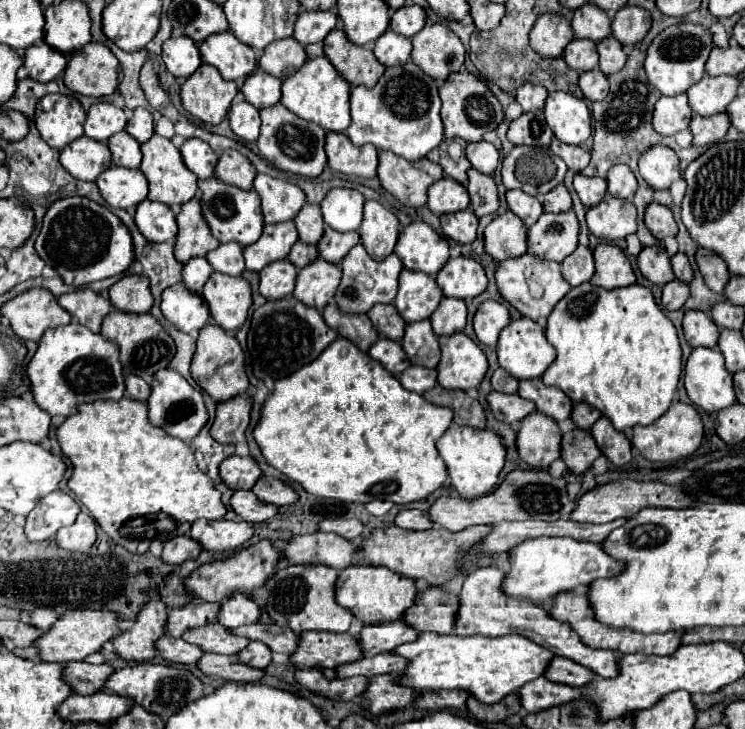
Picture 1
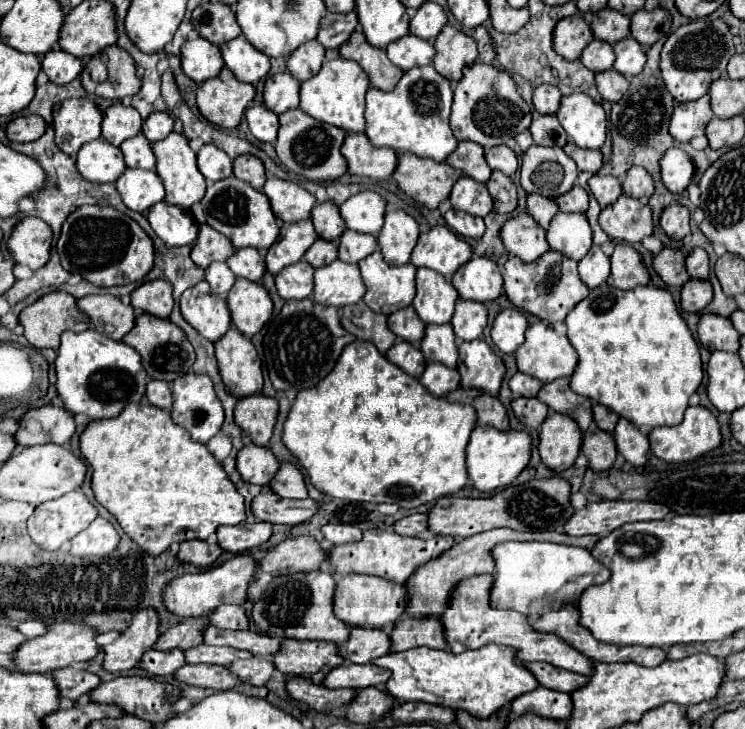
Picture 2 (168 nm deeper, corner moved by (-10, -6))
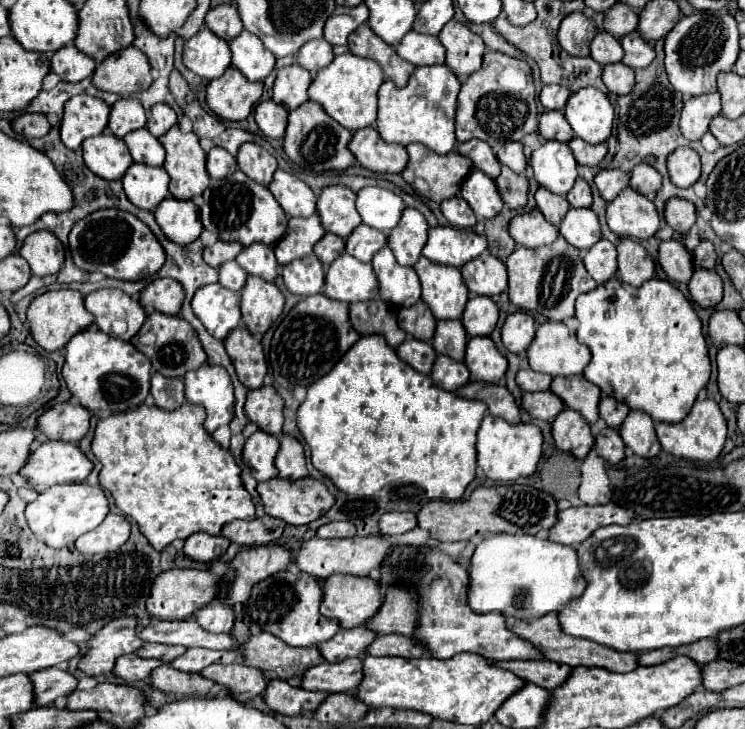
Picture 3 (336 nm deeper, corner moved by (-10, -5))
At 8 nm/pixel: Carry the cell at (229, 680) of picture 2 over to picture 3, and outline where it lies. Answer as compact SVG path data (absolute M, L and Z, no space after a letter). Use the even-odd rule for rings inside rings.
M164 664L164 666L158 666L150 674L150 686L166 694L194 696L194 694L208 694L214 682L202 678L200 674L186 674L186 672L174 670L172 666Z

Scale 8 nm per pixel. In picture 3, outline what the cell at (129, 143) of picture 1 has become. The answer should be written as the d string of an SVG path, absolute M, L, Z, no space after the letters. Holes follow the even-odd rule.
M140 128L132 134L126 134L124 142L126 142L134 162L142 162L142 164L150 164L150 166L162 166L164 146L146 128Z

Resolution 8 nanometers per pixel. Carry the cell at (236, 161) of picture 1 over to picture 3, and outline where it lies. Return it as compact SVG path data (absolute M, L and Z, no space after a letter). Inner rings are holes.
M244 142L244 146L240 146L240 150L238 150L236 160L238 160L238 168L248 178L252 178L264 186L268 186L272 182L272 176L278 168L276 158L254 142Z

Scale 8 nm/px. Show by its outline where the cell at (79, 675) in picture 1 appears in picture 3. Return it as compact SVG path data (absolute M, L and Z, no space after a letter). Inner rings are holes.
M46 668L28 674L34 686L34 704L36 706L52 706L56 698L68 696L76 690L78 680L60 668Z

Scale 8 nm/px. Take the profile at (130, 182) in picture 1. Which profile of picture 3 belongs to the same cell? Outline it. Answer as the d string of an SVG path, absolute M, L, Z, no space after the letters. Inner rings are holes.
M132 164L124 178L124 192L128 200L142 210L156 210L168 196L168 172L162 166Z

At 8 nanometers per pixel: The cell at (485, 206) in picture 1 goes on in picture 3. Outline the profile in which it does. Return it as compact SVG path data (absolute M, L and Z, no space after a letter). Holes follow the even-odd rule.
M502 166L502 174L496 178L500 196L504 198L506 206L510 208L522 208L528 200L528 180L524 174L516 174L508 170L508 166Z

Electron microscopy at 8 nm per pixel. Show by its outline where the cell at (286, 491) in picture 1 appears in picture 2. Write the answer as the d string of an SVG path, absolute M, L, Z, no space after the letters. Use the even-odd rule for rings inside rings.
M292 463L280 465L276 477L270 481L270 489L276 495L286 497L286 499L306 499L308 497L304 475Z

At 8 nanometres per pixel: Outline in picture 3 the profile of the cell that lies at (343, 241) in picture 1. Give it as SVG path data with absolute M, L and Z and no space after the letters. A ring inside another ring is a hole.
M360 224L352 234L350 238L346 240L346 252L352 254L354 258L358 258L360 262L370 262L372 256L384 248L388 242L386 234L380 232L380 230L374 230L366 224Z

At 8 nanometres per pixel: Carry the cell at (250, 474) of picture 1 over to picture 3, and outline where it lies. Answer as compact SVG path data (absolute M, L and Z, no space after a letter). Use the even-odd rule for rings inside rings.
M262 430L254 432L246 440L242 458L250 466L252 476L258 482L264 482L264 480L278 476L278 470L276 470L276 464L274 464L274 458L276 458L276 452L278 452L278 442L280 442L278 436L264 434Z

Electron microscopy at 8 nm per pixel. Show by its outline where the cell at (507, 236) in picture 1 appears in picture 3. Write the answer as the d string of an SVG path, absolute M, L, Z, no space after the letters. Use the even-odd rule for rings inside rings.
M538 210L516 216L510 222L510 236L518 246L540 248L552 244L558 238L558 228L552 226Z

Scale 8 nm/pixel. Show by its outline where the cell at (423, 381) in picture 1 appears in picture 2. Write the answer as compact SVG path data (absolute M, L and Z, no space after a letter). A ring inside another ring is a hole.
M428 363L426 371L420 377L420 383L426 387L428 393L444 397L460 385L460 375L456 369L450 369L442 363Z

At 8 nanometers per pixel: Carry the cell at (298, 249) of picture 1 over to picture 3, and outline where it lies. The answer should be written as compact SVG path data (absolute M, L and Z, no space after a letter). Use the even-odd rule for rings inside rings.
M326 234L314 248L314 254L320 258L322 264L330 264L334 262L342 252L344 252L344 246L346 246L346 240L336 236L336 234Z

